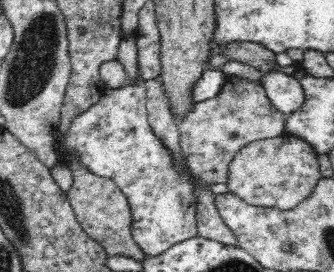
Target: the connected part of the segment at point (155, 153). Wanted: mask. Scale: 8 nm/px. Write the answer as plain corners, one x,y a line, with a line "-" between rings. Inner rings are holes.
139,74
138,79
133,81
132,83
127,83
125,86
122,86
118,89
106,89
104,91
103,96
101,96
101,100
97,102
97,104
93,104
87,112
83,112
83,114
79,114
76,120
73,120
71,126
69,126
69,132
67,132
67,136
62,138
60,136
61,132
55,130
55,142
57,144
57,151
62,156
61,162
64,162
64,156
71,150
77,151
79,155
81,155
81,161
93,171
93,173
109,177
113,179
113,182
123,191
123,194
127,197
131,212
132,212
132,237
133,241
137,243
141,251
148,256
159,256
159,254
163,254
165,250
169,250
171,246
181,243
185,240
190,240
193,237
198,237
199,229
197,229
197,188
199,188
199,181
195,179
195,175
185,167
185,165
175,165
175,153
171,153
171,149
169,149
169,145
165,144
165,141
155,133
153,127
151,127
151,123
149,123
149,117
147,112
147,85
145,85
146,80

